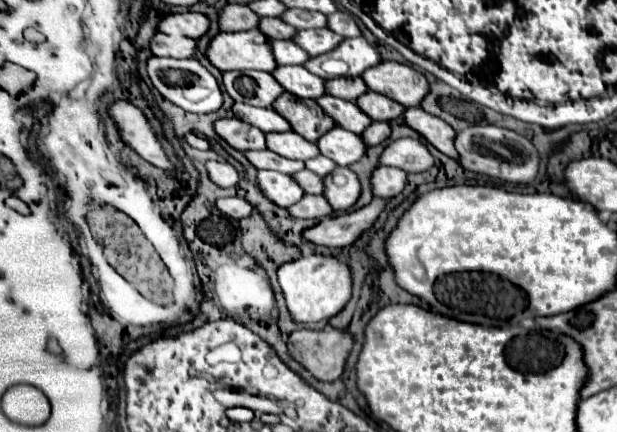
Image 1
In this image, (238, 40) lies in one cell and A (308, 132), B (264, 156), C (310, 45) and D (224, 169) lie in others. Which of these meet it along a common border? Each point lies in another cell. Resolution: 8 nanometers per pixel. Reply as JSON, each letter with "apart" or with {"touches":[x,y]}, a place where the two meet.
{"A":"apart","B":"apart","C":"apart","D":"apart"}

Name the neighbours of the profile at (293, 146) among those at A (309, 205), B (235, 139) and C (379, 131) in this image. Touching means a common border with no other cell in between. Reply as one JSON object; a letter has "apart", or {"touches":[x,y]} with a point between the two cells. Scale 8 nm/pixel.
{"A":"apart","B":{"touches":[265,140]},"C":"apart"}

